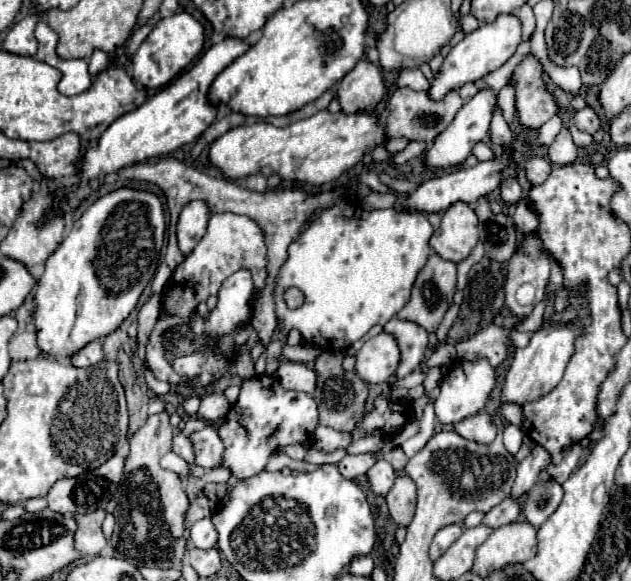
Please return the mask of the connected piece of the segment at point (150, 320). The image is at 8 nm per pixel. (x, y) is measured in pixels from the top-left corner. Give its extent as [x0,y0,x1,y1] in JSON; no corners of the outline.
[137,293,161,361]

